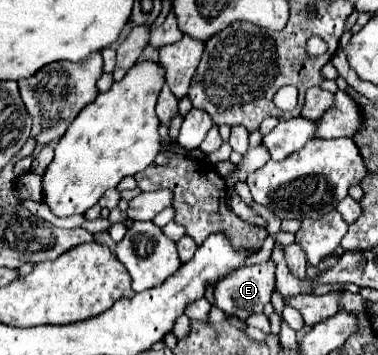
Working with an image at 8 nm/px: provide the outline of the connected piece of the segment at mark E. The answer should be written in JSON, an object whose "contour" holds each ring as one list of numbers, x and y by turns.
{"contour":[[272,258,264,264,234,270,230,278,218,282,218,290,214,290,214,306,238,316,240,320,246,320,254,312,262,312,274,290,274,270,276,262]]}

